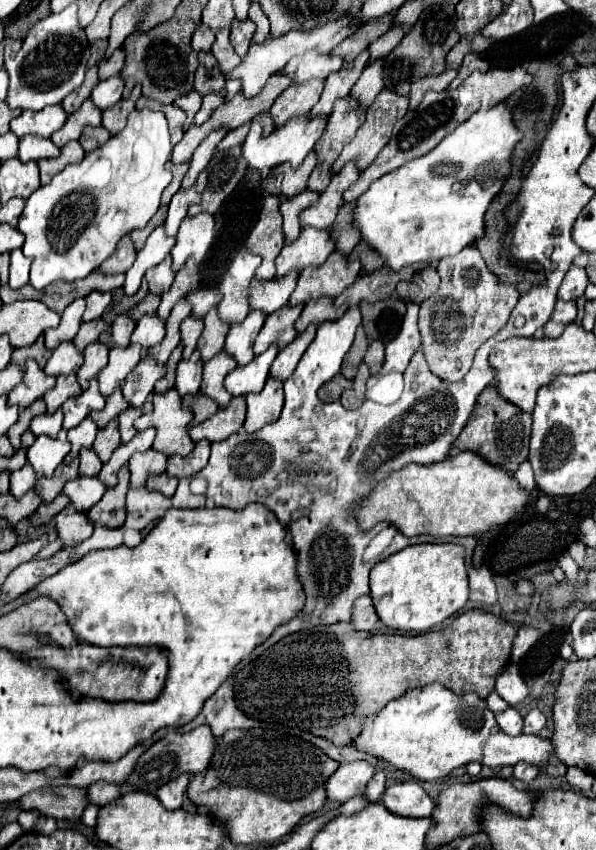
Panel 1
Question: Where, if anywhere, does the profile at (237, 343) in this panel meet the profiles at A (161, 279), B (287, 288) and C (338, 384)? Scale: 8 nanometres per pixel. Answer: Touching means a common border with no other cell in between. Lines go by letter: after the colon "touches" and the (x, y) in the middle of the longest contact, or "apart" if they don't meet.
A: apart
B: touches (259, 311)
C: apart

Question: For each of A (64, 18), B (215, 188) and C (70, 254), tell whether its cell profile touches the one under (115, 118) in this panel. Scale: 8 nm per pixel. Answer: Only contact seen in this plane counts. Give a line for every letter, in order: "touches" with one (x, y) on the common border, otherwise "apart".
A: apart
B: apart
C: touches (126, 123)

